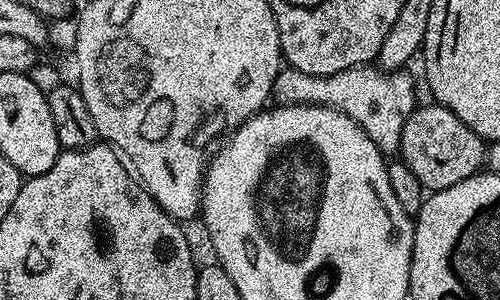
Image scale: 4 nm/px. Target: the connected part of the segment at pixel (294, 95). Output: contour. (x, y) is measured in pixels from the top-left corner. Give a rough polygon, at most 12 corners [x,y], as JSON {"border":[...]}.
{"border":[[284,66],[271,99],[337,109],[391,157],[417,106],[407,69],[310,75]]}

